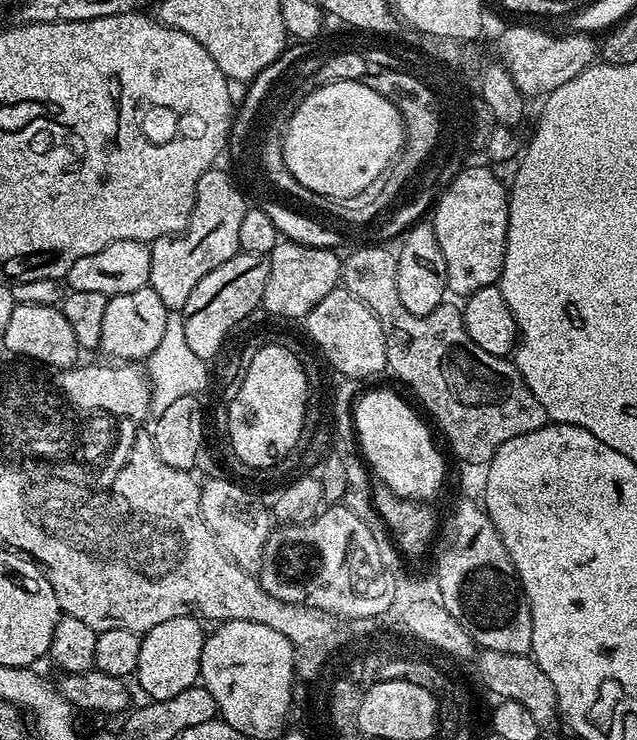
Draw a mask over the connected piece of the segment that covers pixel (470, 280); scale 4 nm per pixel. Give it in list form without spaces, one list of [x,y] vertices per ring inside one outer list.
[[[487,166],[464,168],[451,177],[453,180],[444,188],[444,193],[435,197],[430,212],[430,223],[434,234],[438,234],[438,246],[442,246],[442,258],[446,258],[448,292],[467,298],[473,292],[496,284],[502,274],[506,254],[506,230],[508,229],[508,188]]]

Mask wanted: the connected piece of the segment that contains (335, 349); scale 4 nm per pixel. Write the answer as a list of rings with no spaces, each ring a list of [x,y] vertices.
[[[341,286],[326,294],[326,298],[322,298],[322,302],[310,310],[307,324],[309,338],[320,347],[319,355],[330,355],[333,364],[339,365],[344,372],[363,373],[367,378],[374,378],[388,368],[382,322],[378,322],[374,313],[347,288]]]

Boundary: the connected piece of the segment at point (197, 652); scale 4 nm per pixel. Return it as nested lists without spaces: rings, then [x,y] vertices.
[[[194,616],[158,622],[158,626],[141,635],[134,680],[140,683],[148,700],[169,700],[174,698],[174,694],[182,694],[182,690],[193,687],[199,681],[205,635],[205,625]]]

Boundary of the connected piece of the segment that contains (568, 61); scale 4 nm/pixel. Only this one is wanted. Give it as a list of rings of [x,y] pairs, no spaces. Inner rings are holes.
[[[507,27],[507,35],[504,35],[498,52],[508,73],[514,78],[514,86],[518,86],[525,97],[538,98],[541,92],[550,88],[558,90],[558,86],[570,82],[570,78],[578,78],[578,74],[597,63],[597,41],[588,34],[575,35],[551,36],[540,28]]]

